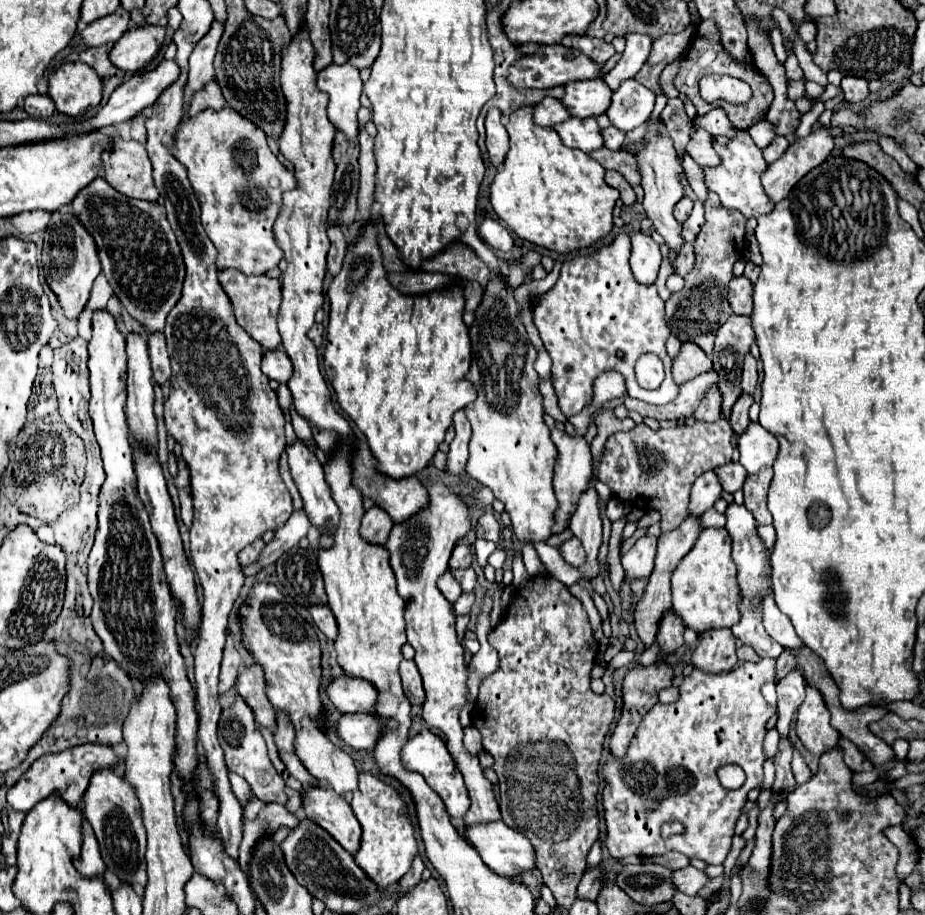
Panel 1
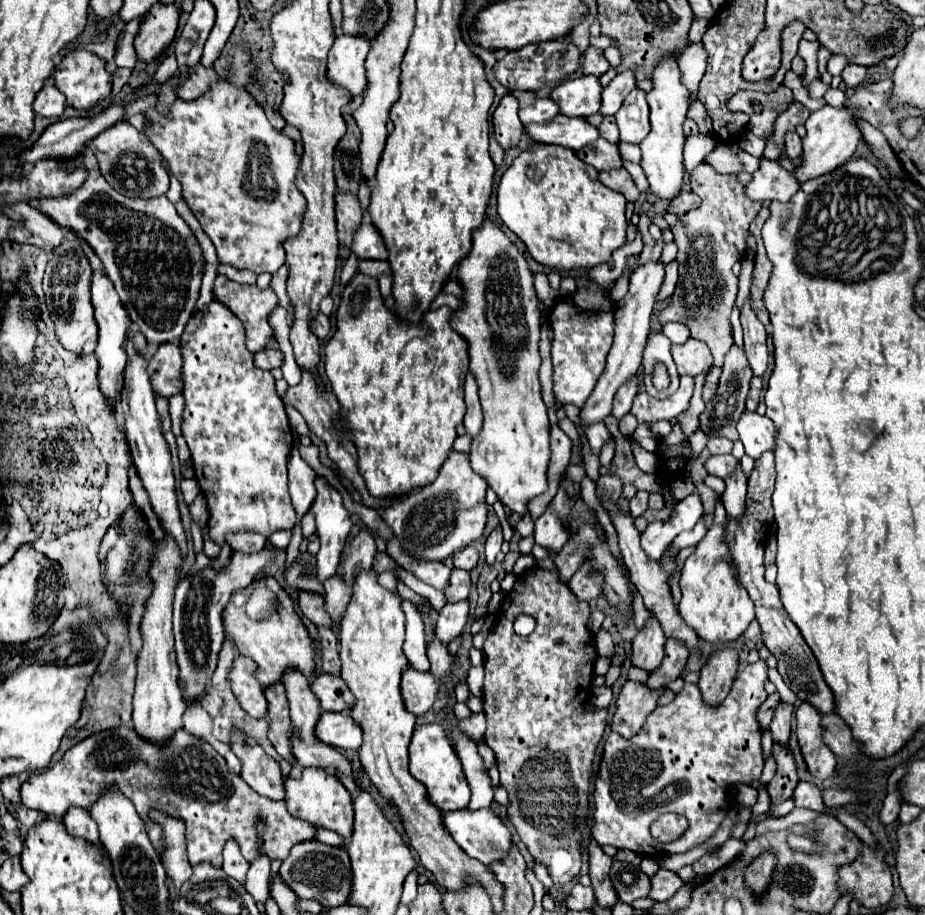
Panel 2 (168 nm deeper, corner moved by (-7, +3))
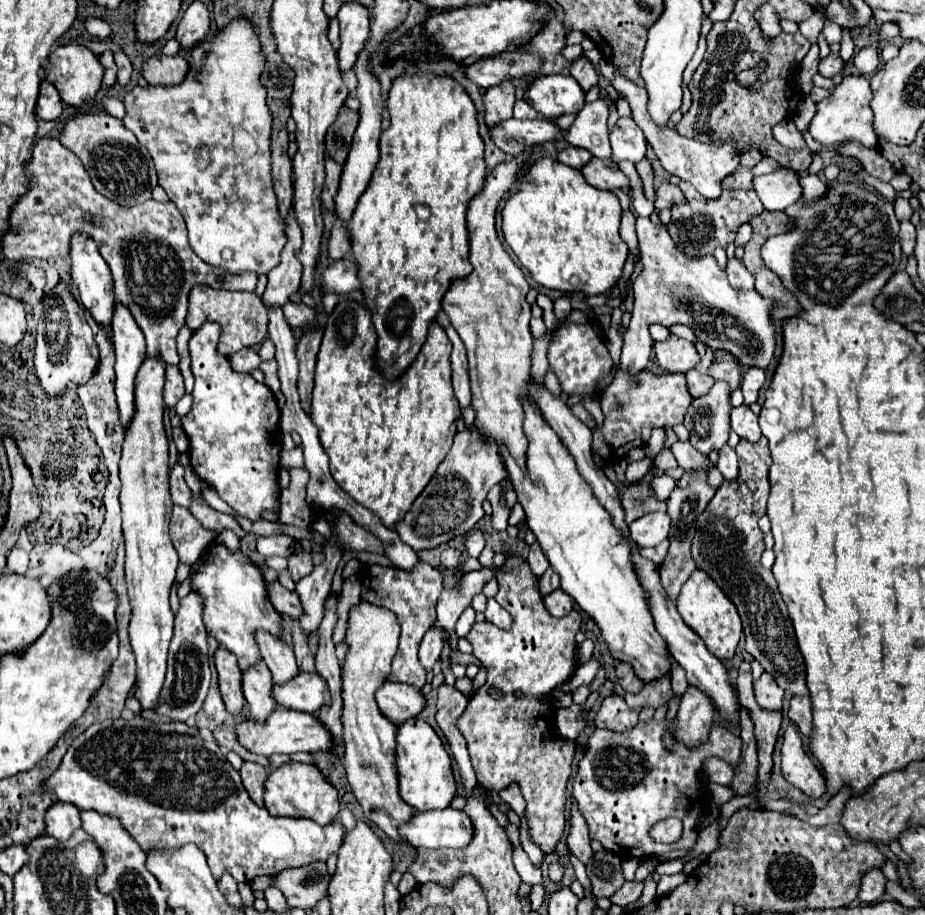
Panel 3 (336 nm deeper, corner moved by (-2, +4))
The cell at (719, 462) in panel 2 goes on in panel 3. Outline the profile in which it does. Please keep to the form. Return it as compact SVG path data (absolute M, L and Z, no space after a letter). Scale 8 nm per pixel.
M675 441L671 449L673 449L673 455L675 455L679 467L683 467L683 469L697 469L697 467L711 469L711 461L705 455L701 455L695 447L691 447L689 441Z

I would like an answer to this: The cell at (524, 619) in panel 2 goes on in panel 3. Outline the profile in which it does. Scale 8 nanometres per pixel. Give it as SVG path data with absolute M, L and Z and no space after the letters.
M489 599L489 603L487 603L485 621L493 623L493 625L497 625L497 627L501 627L501 629L509 629L511 623L513 623L513 621L511 621L511 615L509 615L505 609L501 609L501 605L499 605L495 599Z

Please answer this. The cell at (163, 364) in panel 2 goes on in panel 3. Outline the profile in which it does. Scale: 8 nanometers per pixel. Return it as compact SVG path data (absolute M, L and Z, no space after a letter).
M167 365L167 377L165 377L165 391L163 391L163 397L165 397L165 405L169 409L173 409L177 405L177 401L185 395L185 385L183 385L183 377L181 377L181 371L179 367L169 367Z

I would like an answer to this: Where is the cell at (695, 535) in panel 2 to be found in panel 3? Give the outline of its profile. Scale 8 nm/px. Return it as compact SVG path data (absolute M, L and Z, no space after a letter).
M669 539L661 541L661 543L659 543L659 545L655 545L655 547L637 547L637 551L639 551L645 559L653 561L655 565L659 565L659 563L665 559L667 549L669 549Z

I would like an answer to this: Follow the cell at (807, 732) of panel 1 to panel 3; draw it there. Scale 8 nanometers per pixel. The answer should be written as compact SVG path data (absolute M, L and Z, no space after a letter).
M793 723L783 733L781 745L781 773L795 789L803 791L811 799L819 799L825 793L819 767L815 767L811 755L807 753L803 739L793 727Z

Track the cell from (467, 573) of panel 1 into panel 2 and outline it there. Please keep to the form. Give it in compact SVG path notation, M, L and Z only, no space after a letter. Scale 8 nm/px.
M454 568L452 584L446 590L446 598L448 598L448 602L454 602L454 600L466 600L468 596L470 596L470 572Z

